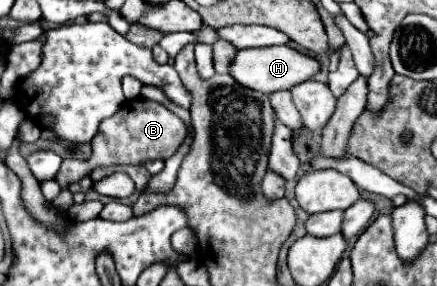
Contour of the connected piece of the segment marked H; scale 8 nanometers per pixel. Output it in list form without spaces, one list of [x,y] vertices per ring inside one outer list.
[[[260,47],[260,49],[242,49],[236,53],[234,61],[230,63],[230,75],[248,89],[260,91],[270,95],[272,91],[280,91],[280,89],[290,89],[296,83],[302,83],[306,79],[312,79],[314,73],[318,73],[320,65],[316,59],[306,57],[298,51],[294,51],[292,47]]]

